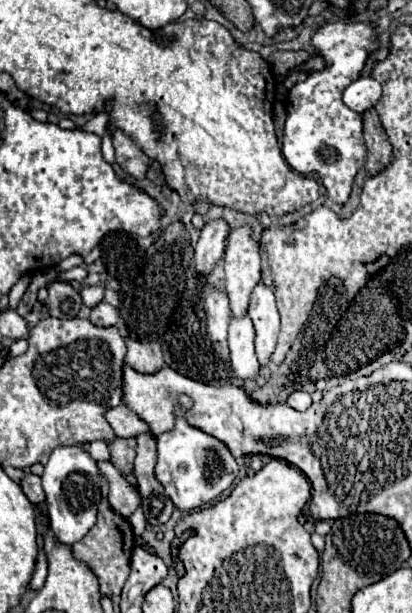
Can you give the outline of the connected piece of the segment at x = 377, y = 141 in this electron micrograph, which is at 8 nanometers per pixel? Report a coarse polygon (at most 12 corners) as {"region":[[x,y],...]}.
{"region":[[363,112],[367,160],[363,172],[373,176],[391,162],[379,116]]}

